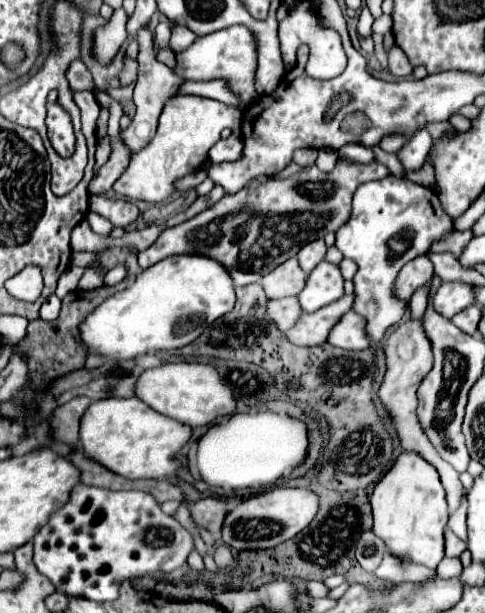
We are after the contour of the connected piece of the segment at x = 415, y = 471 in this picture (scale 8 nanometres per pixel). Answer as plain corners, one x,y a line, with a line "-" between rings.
402,452
390,472
376,484
372,494
374,532
384,540
386,550
412,564
436,568
444,558
444,528
448,524
446,494
438,472
418,454

